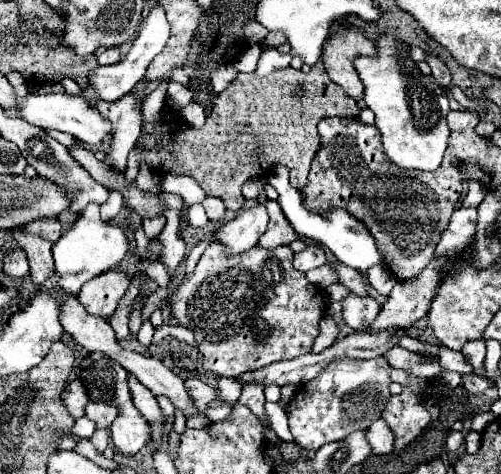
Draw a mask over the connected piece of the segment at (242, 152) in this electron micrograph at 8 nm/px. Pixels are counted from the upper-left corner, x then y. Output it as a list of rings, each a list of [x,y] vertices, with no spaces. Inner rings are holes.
[[[319,59],[317,65],[311,67],[309,73],[297,71],[293,67],[277,69],[267,77],[257,77],[255,73],[239,73],[235,81],[217,95],[212,107],[211,115],[207,117],[205,125],[201,129],[195,129],[187,125],[183,119],[177,121],[173,113],[167,115],[159,113],[157,125],[161,125],[161,145],[153,151],[143,151],[139,155],[141,163],[149,163],[153,169],[163,171],[163,173],[173,173],[173,175],[189,175],[193,177],[207,195],[219,197],[221,201],[227,203],[227,209],[237,211],[245,205],[245,197],[241,195],[241,185],[247,179],[253,177],[265,177],[277,163],[283,163],[291,171],[291,185],[295,189],[303,189],[307,183],[307,173],[309,165],[319,149],[319,133],[317,133],[317,121],[323,117],[357,117],[359,107],[355,99],[351,99],[337,83],[333,83],[323,67],[323,61]],[[295,91],[305,91],[303,97],[295,97]]]

